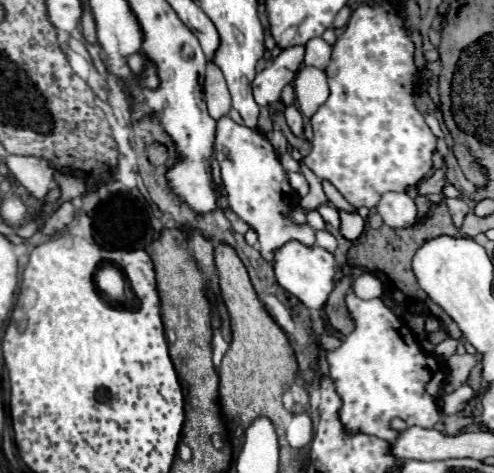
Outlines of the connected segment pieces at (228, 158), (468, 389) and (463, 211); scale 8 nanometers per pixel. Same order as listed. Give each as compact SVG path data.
M224 116L218 120L218 126L216 126L216 144L214 144L214 156L220 164L220 170L222 170L222 182L228 190L228 200L230 200L230 208L244 220L248 222L256 232L258 232L258 240L262 244L260 248L260 254L272 262L272 252L276 248L280 248L280 244L288 242L288 240L300 240L302 244L314 244L314 230L310 226L296 226L288 220L290 216L290 210L296 208L296 194L294 190L290 188L288 184L288 178L284 174L284 168L278 160L278 154L276 150L272 148L272 144L268 142L268 138L264 138L260 132L252 130L252 128L246 128L246 126L240 126L236 124L230 116Z
M460 386L456 392L452 392L450 396L444 396L444 414L458 414L464 410L464 406L476 396L472 386Z
M446 200L446 202L448 202L448 210L450 210L450 216L452 216L452 222L456 226L460 226L470 208L466 204L458 202L458 200Z

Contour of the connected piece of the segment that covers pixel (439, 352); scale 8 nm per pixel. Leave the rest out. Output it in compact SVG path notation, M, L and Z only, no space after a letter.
M446 338L444 342L440 342L440 344L436 346L436 356L438 356L438 358L450 358L450 356L456 352L456 346L458 346L456 340Z

